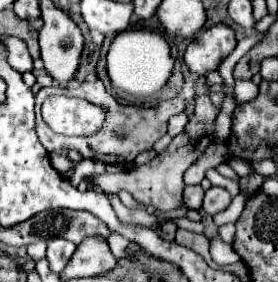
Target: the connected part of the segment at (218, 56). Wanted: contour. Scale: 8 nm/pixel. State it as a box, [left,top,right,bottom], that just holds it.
[185,24,235,76]

